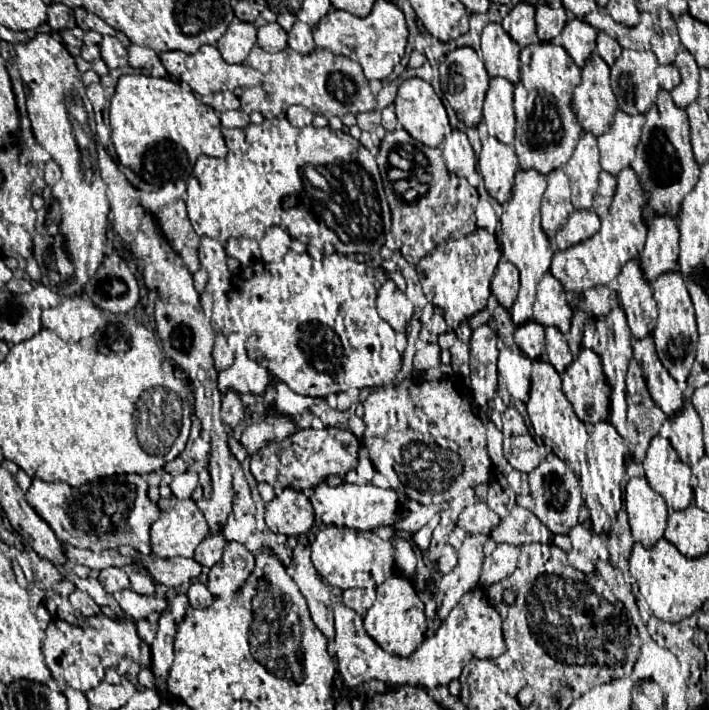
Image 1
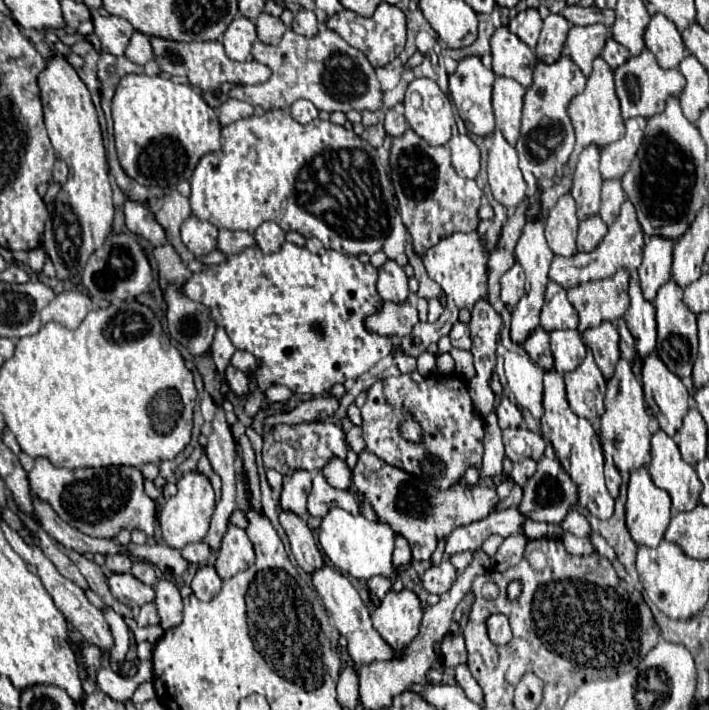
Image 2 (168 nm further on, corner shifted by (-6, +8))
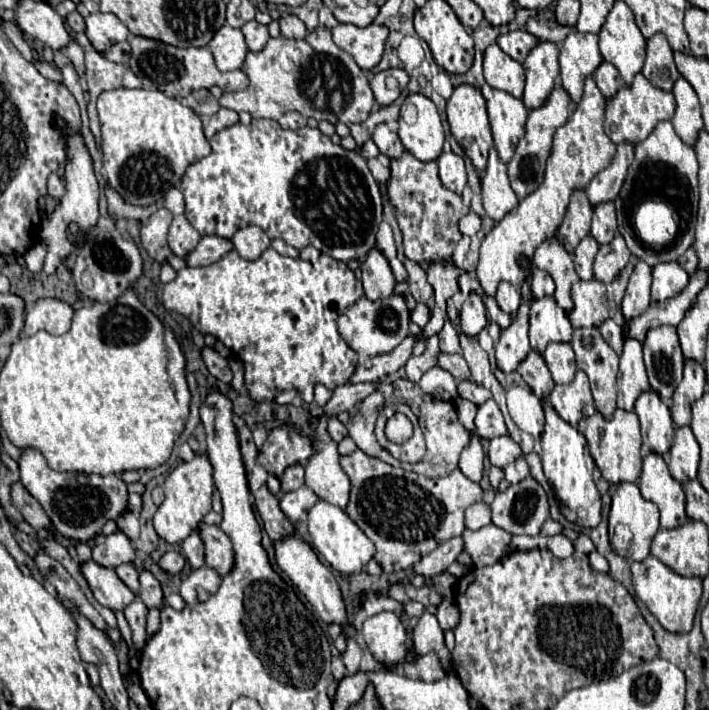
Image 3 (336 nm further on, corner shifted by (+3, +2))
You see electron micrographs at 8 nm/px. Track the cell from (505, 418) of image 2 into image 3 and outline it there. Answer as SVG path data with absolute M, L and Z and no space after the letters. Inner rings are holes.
M494 400L484 402L482 406L478 406L478 414L476 414L476 432L482 438L494 438L494 436L502 436L508 434L504 418L500 408L496 406Z

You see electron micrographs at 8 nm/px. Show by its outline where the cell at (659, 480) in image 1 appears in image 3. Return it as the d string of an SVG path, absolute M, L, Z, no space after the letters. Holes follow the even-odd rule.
M650 452L644 458L644 468L642 468L638 488L646 500L658 506L662 528L674 528L688 520L686 496L682 484L672 478L668 464L660 454Z

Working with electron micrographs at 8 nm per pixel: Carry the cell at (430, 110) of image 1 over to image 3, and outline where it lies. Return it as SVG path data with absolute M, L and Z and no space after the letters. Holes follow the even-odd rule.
M410 94L398 118L398 136L404 148L418 160L436 160L444 146L444 126L436 104L424 94Z

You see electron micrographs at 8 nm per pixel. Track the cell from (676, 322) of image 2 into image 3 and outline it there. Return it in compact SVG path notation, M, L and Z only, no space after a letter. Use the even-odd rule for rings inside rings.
M664 324L648 330L644 340L644 364L650 388L656 390L662 400L670 400L674 388L682 380L684 366L676 326Z

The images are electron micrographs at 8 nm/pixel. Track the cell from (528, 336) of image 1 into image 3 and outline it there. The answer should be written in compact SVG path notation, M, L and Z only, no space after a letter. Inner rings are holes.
M532 350L524 362L520 362L518 366L518 372L522 374L524 382L532 388L532 392L538 396L538 398L546 398L550 394L550 390L554 388L554 380L550 376L550 370L542 358L540 352Z

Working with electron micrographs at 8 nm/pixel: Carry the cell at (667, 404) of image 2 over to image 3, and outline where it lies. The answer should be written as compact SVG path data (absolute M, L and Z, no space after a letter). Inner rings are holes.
M654 390L640 394L634 410L640 418L642 442L652 452L658 452L658 454L668 452L674 436L674 420L668 404L660 398L660 394L656 394Z

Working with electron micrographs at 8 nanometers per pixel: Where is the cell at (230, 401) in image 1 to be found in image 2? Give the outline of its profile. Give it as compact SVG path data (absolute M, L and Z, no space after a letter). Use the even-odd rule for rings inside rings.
M231 364L225 368L225 378L227 378L231 390L233 390L237 396L245 396L245 394L249 392L249 388L247 388L247 376L245 376L241 370L233 368Z

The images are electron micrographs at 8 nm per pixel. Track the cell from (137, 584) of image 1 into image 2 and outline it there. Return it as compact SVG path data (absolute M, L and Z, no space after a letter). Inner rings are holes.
M135 560L135 562L133 562L131 574L133 574L135 578L139 578L139 580L141 580L143 584L147 584L147 586L155 586L155 582L157 582L157 574L155 574L153 564L143 562L143 560Z

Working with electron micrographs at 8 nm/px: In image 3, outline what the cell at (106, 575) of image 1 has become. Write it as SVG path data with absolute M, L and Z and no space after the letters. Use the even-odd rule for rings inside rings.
M118 530L112 536L106 536L106 540L98 546L94 546L92 550L92 558L94 562L98 562L100 566L106 568L116 568L120 564L132 562L134 560L134 546L132 542Z

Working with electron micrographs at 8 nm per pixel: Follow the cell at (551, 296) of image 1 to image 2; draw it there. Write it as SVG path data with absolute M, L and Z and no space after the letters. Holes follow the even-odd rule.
M549 282L545 292L545 306L541 310L541 328L545 332L563 330L563 328L575 330L577 324L579 324L579 316L571 306L571 302L567 300L565 288Z

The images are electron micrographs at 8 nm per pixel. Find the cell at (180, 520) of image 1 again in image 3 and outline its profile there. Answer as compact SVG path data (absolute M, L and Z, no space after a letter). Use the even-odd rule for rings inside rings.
M194 456L194 460L178 464L178 468L164 482L166 500L154 514L156 534L168 544L180 544L190 532L194 532L200 526L202 518L212 510L212 490L212 466L206 456Z

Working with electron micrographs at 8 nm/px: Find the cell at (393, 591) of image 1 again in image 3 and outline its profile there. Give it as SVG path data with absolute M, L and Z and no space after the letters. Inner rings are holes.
M380 612L370 616L362 626L362 634L376 662L392 666L406 660L410 650L408 632L396 612Z

